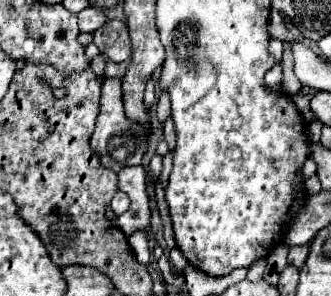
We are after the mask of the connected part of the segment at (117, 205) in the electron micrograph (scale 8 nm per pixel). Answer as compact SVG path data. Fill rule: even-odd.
M119 190L119 192L113 196L113 200L111 200L111 210L113 210L117 216L121 216L127 208L129 208L129 196Z

